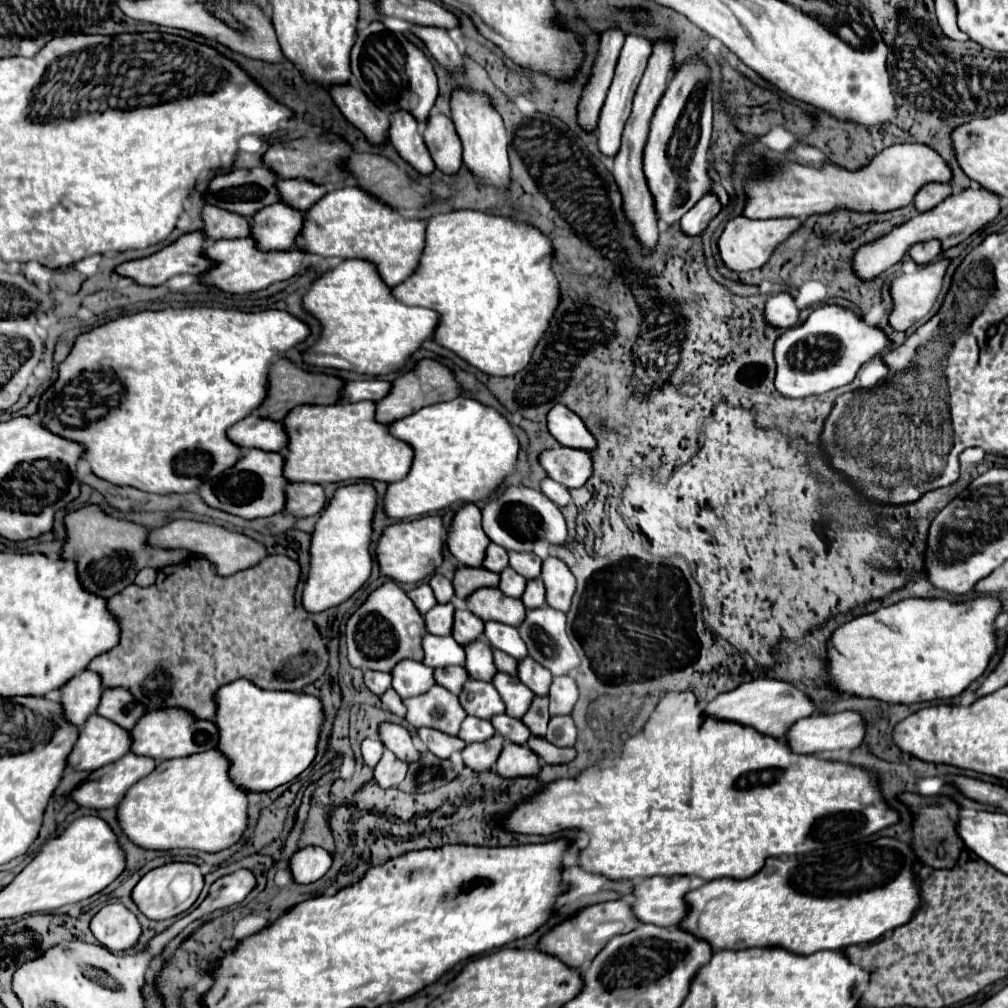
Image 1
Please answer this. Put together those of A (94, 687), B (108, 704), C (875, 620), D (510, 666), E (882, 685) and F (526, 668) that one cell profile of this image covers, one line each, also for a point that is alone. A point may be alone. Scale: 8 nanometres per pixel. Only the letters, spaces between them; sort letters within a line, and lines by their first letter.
A
B
C E
D
F

